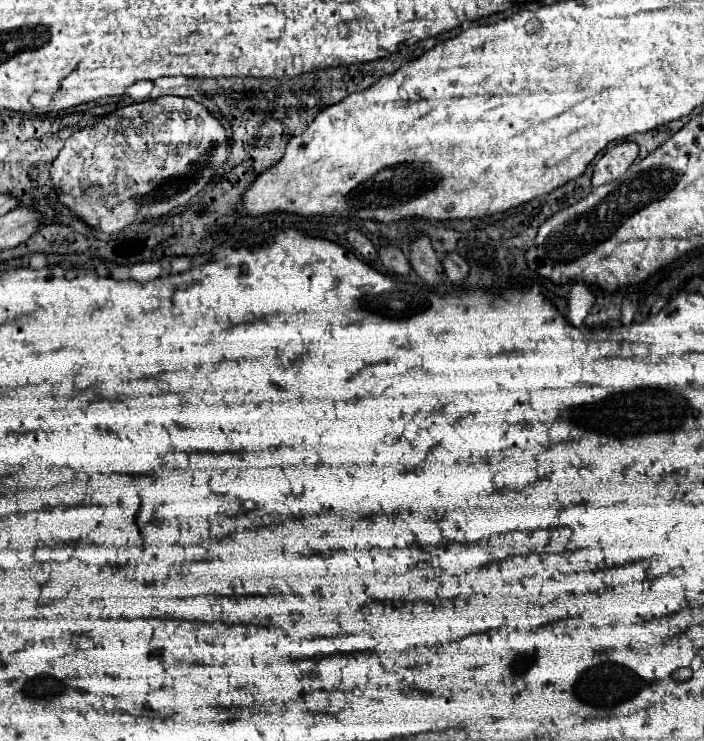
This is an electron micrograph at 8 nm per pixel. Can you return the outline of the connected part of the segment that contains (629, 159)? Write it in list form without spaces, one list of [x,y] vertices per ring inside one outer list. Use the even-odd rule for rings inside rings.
[[[633,142],[615,144],[615,146],[609,148],[609,150],[601,156],[601,160],[595,164],[591,184],[593,184],[593,186],[601,186],[601,184],[607,184],[607,182],[619,178],[619,176],[635,162],[637,154],[639,154],[639,148],[637,148],[637,144],[633,144]]]

